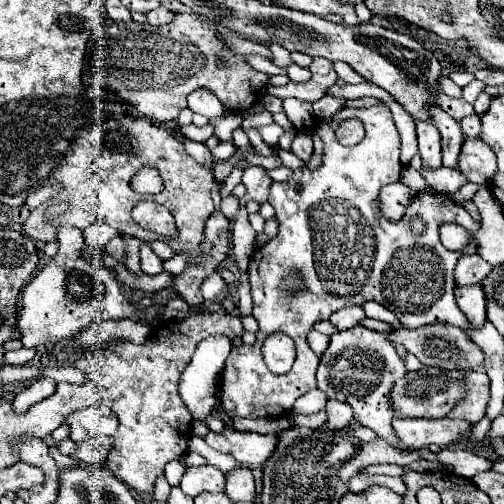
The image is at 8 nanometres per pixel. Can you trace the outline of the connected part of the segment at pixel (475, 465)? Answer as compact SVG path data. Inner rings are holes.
M418 449L420 457L426 461L438 461L438 463L452 463L454 465L454 473L472 479L474 475L482 473L482 471L490 471L492 463L476 453L466 453L466 451L450 451L450 449L442 449L440 453L432 453L428 449Z

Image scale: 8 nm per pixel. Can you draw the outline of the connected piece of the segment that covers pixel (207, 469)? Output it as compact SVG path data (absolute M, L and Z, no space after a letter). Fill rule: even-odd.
M204 465L204 467L190 467L186 469L186 473L182 475L180 487L186 495L196 497L202 491L210 491L210 493L218 493L224 491L224 473L220 469L216 469L214 465Z

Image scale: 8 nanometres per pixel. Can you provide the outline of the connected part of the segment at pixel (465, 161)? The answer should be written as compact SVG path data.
M466 139L456 165L472 183L486 185L492 181L496 171L494 151L482 139Z

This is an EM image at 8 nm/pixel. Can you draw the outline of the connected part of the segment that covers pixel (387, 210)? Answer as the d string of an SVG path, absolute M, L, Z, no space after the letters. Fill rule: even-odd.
M400 181L392 183L392 185L386 185L380 191L380 203L382 203L384 217L390 219L390 221L398 221L404 215L406 205L412 201L412 197L414 197L414 191L410 191Z

